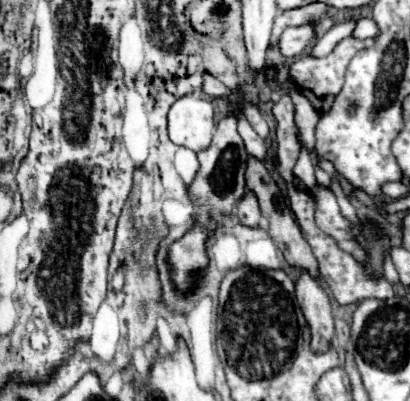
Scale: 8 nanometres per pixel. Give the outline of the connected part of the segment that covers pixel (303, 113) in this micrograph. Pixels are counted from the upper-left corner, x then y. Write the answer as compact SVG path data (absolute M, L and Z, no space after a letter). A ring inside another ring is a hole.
M280 84L280 88L284 92L292 94L292 102L294 110L296 110L295 123L300 130L300 138L304 140L308 150L314 150L315 147L315 128L320 119L320 114L316 108L312 108L312 104L298 92L298 90L288 90L286 84Z

